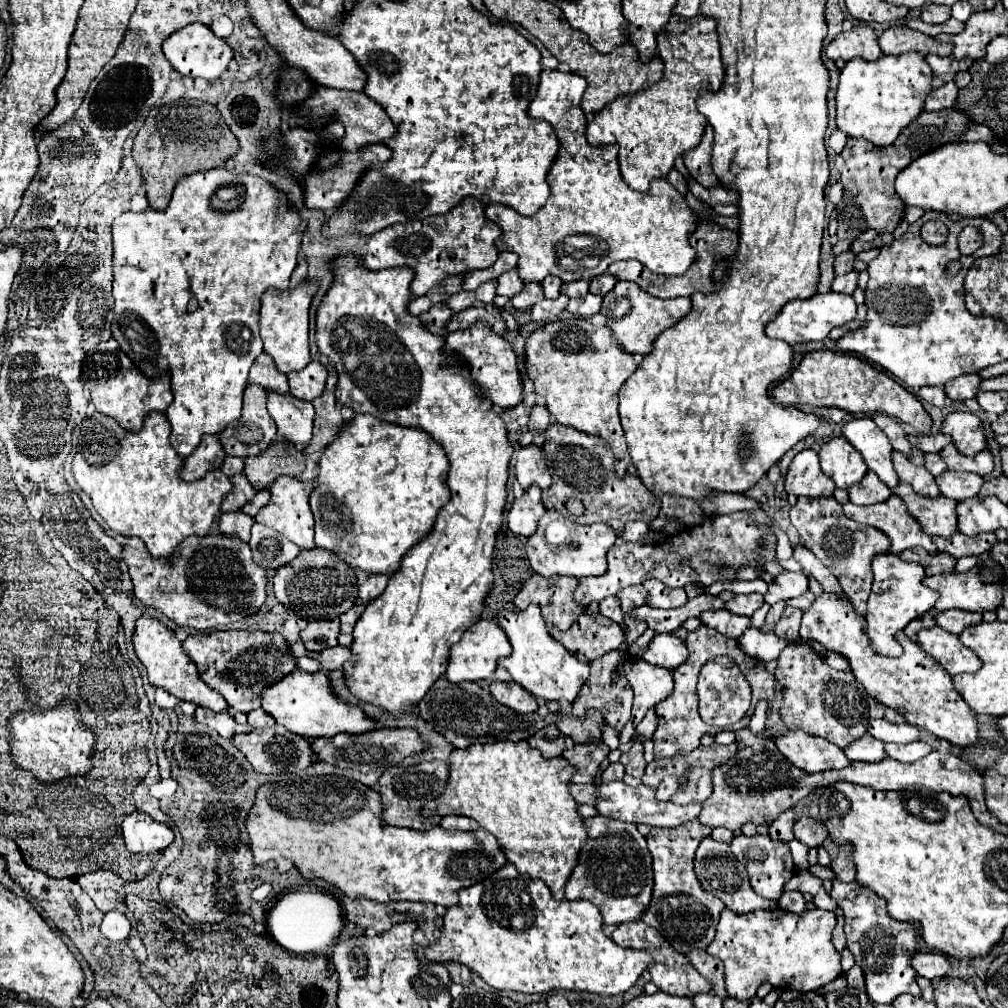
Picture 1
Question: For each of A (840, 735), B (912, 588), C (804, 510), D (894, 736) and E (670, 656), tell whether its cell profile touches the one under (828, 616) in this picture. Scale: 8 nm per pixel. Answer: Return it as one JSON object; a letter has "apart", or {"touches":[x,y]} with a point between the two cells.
{"A":{"touches":[876,698]},"B":{"touches":[873,647]},"C":{"touches":[854,608]},"D":{"touches":[912,725]},"E":"apart"}

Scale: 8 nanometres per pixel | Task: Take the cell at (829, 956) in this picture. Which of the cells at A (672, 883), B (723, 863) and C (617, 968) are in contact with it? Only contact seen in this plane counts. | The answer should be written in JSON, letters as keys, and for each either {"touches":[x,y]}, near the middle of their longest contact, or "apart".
{"A":{"touches":[715,929]},"B":{"touches":[749,912]},"C":"apart"}

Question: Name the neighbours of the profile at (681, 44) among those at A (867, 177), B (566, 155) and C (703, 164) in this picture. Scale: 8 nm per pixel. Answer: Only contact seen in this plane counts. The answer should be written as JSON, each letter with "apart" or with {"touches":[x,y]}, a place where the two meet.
{"A":"apart","B":{"touches":[618,162]},"C":{"touches":[699,142]}}

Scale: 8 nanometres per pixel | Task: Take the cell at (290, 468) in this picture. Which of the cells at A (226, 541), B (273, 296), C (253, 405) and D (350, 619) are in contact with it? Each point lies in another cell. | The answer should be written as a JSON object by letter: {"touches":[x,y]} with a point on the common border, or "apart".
{"A":"apart","B":"apart","C":{"touches":[263,451]},"D":"apart"}

